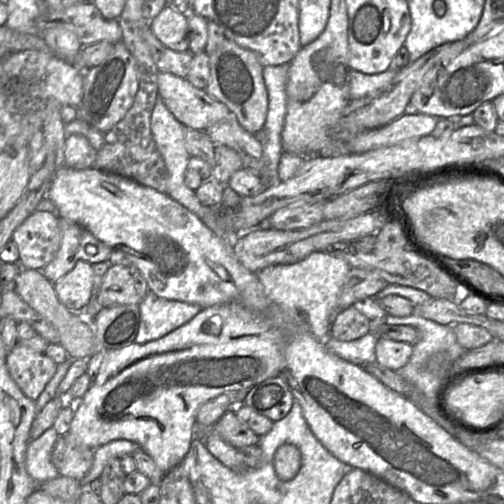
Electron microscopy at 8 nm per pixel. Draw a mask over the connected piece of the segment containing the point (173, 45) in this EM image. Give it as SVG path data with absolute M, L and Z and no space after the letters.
M166 6L152 20L147 21L155 36L168 48L176 52L189 50L188 16Z

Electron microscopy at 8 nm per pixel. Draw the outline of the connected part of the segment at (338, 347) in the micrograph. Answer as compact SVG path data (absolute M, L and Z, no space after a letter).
M371 332L353 341L340 341L329 336L325 345L340 358L366 369L367 364L375 361L378 339L377 334Z

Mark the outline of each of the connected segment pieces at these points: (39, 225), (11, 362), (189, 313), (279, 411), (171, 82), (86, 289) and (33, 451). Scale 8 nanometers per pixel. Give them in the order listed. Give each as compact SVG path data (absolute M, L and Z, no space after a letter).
M36 210L13 232L13 241L19 251L22 268L42 270L55 257L61 242L59 217L55 212Z
M19 342L7 353L6 365L17 386L34 401L57 371L57 364L51 358Z
M147 294L139 305L140 322L134 342L157 340L189 322L201 309L197 304L160 298Z
M279 375L251 388L242 404L276 422L291 411L294 400L286 380Z
M159 72L158 98L186 128L205 131L210 125L231 118L231 111L211 97L206 89L193 86L187 78Z
M78 261L69 272L54 283L54 290L65 307L73 312L78 312L88 304L93 283L92 264Z
M51 427L28 444L26 469L39 483L50 481L60 475L52 462L52 451L59 437L57 431Z

